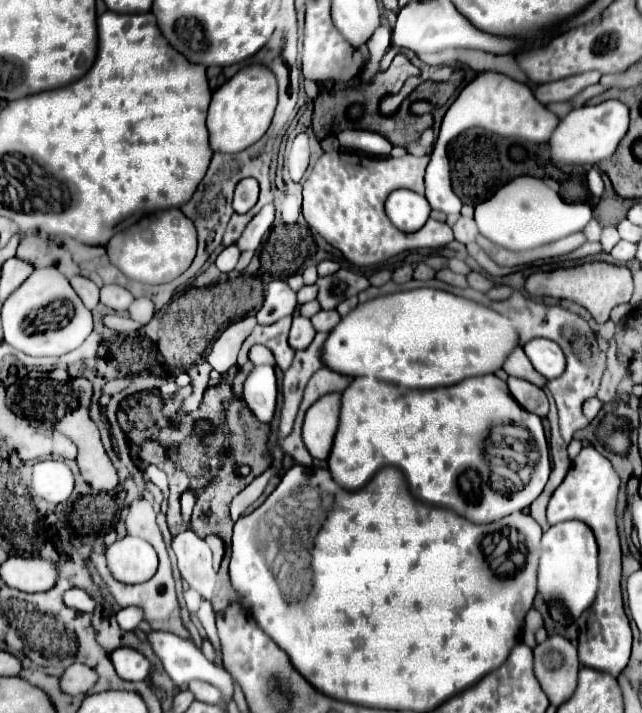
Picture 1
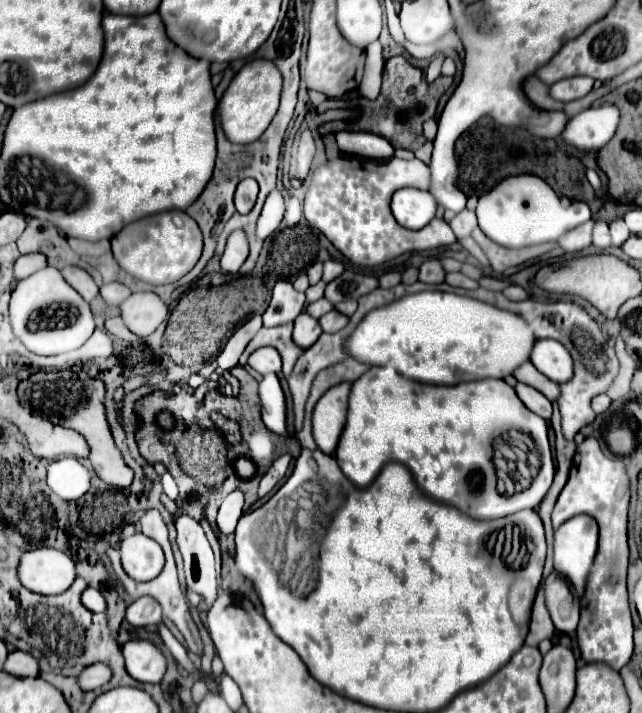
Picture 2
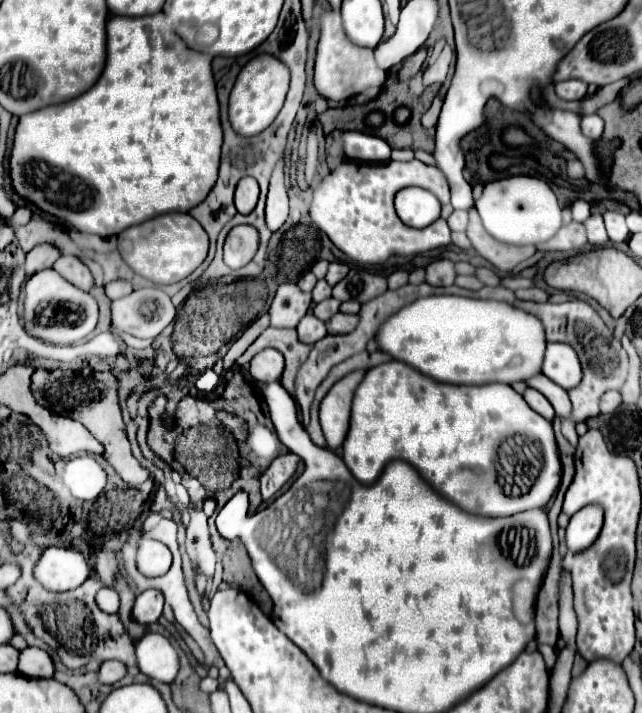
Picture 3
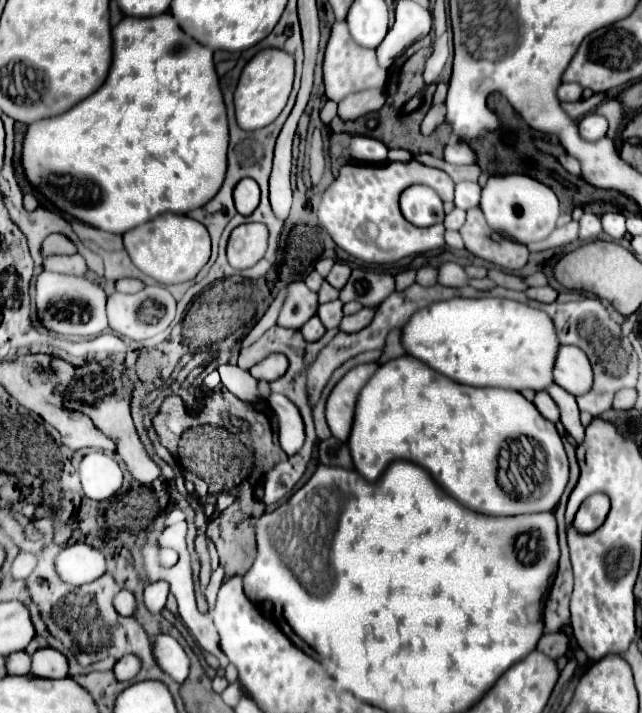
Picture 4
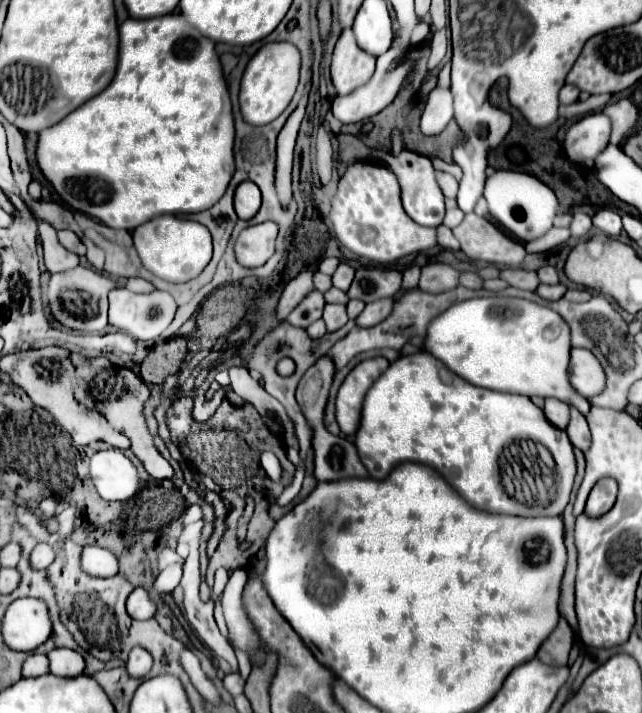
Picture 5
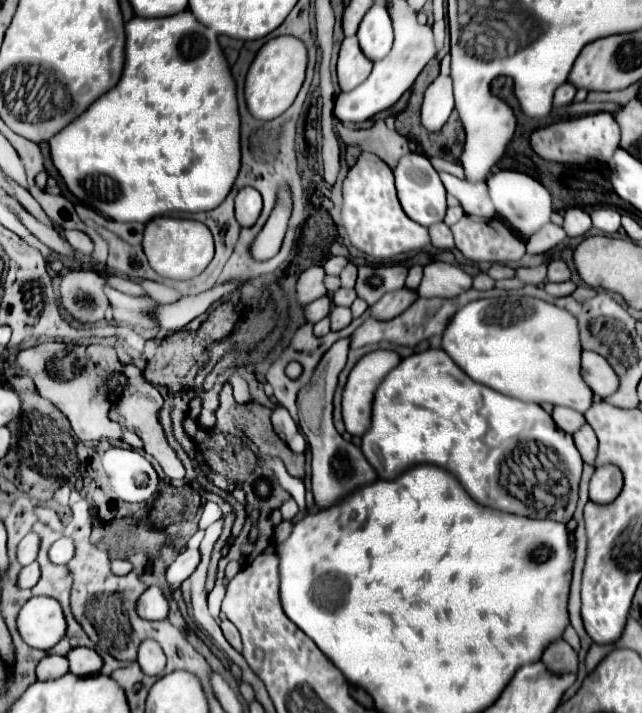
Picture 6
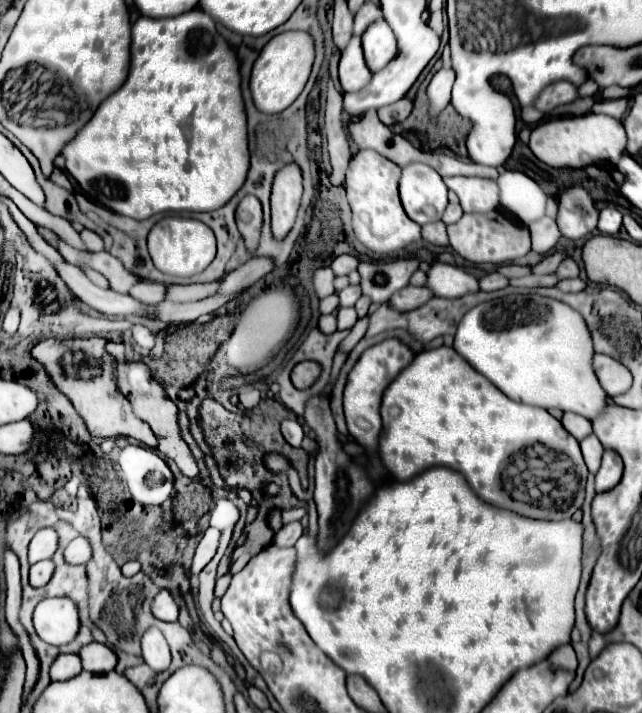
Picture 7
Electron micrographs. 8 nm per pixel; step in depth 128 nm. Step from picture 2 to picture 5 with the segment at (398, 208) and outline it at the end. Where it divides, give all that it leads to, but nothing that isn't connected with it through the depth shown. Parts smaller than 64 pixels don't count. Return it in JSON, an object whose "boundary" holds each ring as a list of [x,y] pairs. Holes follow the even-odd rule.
{"boundary":[[[402,150],[398,156],[390,156],[386,164],[390,166],[390,170],[396,174],[400,182],[402,204],[404,204],[406,214],[420,226],[434,226],[434,228],[440,226],[444,220],[444,194],[436,182],[430,158],[410,152],[410,150]]]}

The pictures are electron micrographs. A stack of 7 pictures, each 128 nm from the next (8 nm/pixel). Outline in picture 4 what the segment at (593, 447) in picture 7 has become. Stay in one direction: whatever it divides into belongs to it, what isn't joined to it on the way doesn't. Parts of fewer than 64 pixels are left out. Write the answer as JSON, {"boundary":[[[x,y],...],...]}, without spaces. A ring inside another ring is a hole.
{"boundary":[[[552,384],[552,388],[548,388],[548,394],[556,400],[558,408],[560,408],[560,422],[564,424],[566,432],[578,442],[582,444],[584,440],[584,426],[580,424],[580,412],[578,412],[578,404],[576,404],[576,398],[566,392],[564,388]]]}

